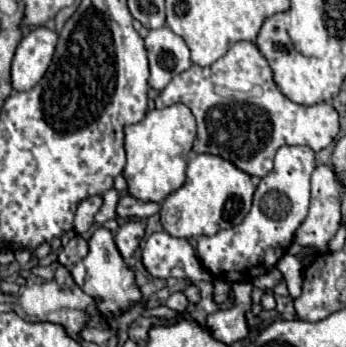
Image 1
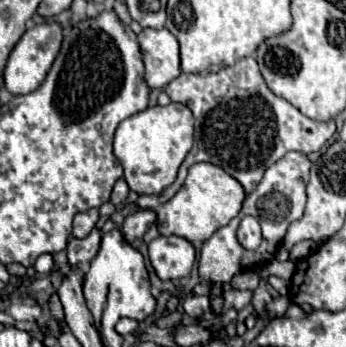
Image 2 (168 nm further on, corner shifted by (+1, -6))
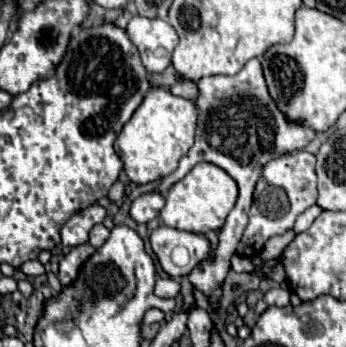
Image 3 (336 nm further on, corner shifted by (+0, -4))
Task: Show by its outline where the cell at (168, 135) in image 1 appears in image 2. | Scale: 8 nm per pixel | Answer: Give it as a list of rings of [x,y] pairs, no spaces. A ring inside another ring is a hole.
[[[170,102],[168,106],[156,104],[120,122],[114,134],[114,154],[124,168],[124,180],[130,190],[138,194],[160,194],[166,186],[170,186],[188,150],[192,148],[192,134],[192,110],[176,102]]]

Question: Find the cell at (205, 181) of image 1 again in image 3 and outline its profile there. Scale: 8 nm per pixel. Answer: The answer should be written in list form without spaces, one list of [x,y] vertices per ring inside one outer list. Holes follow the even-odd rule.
[[[201,162],[183,180],[171,186],[171,190],[165,196],[165,206],[159,218],[169,228],[203,236],[211,230],[219,230],[225,224],[225,218],[237,202],[237,194],[237,182],[225,170],[217,168],[215,164]]]

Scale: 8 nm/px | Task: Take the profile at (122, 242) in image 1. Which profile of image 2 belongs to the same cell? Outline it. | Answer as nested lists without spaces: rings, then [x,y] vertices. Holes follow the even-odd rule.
[[[138,210],[130,216],[126,216],[124,224],[122,224],[122,234],[128,242],[134,242],[136,238],[142,238],[144,232],[150,228],[150,224],[156,220],[156,212],[154,210]]]

